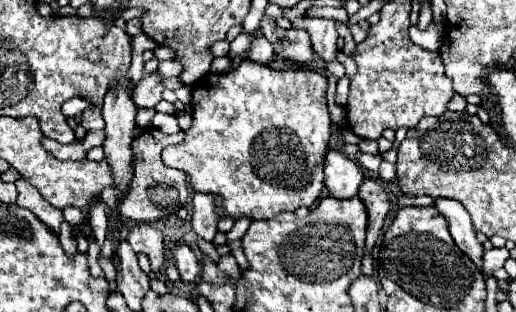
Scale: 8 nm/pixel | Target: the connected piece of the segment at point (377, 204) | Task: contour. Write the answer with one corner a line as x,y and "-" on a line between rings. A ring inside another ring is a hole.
366,179
362,185
360,185
360,191
358,191
358,197
362,199
364,207
366,207
366,213
368,213
368,229
366,229
366,247
364,251
372,251
374,247
374,241
382,229
382,223
390,211
390,197
388,193
378,185
374,183
372,179

